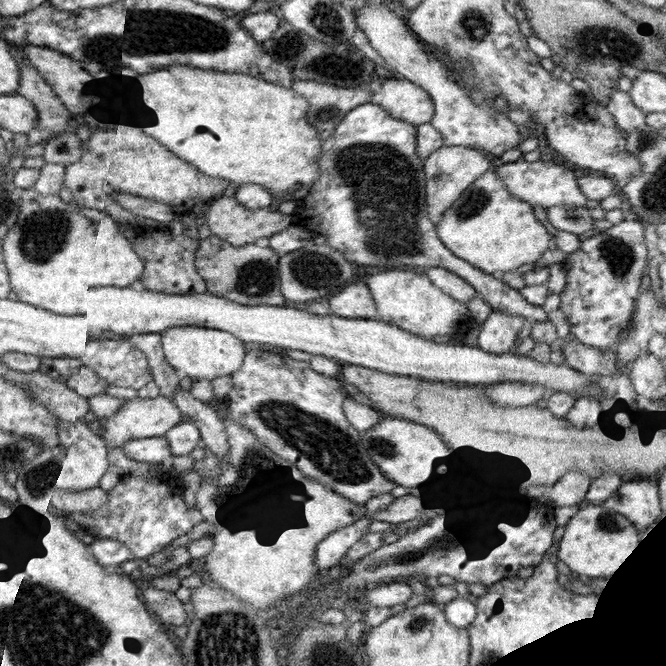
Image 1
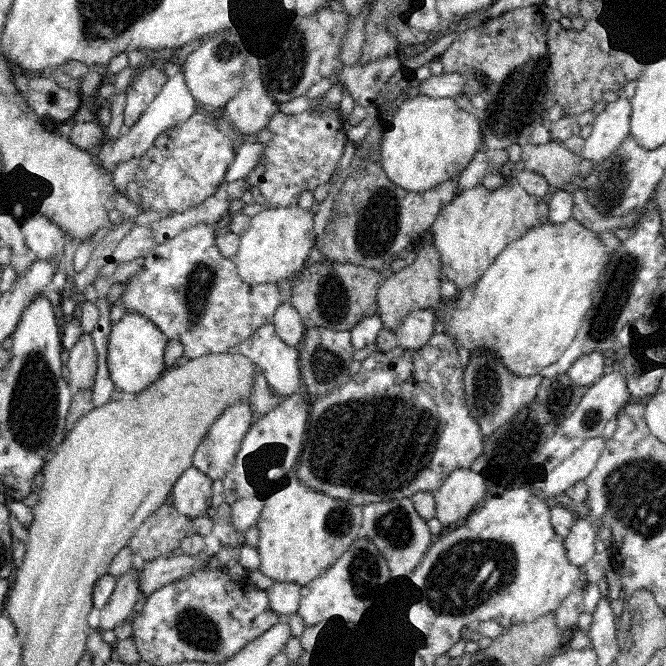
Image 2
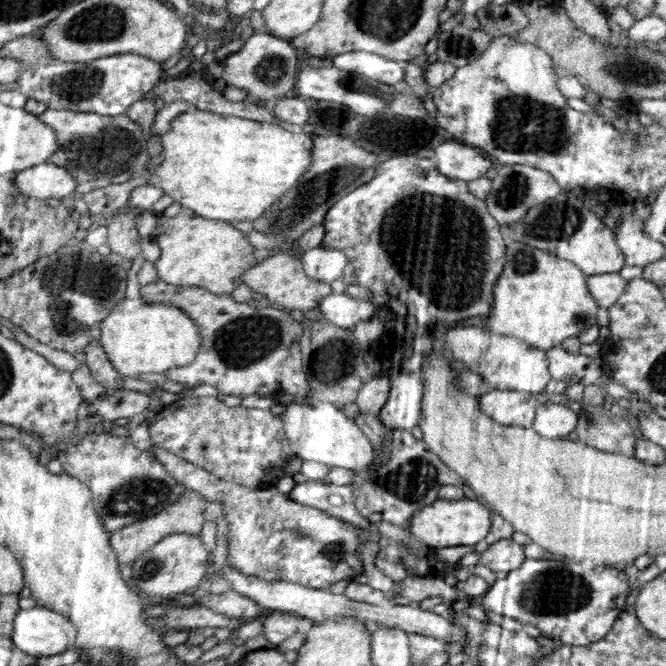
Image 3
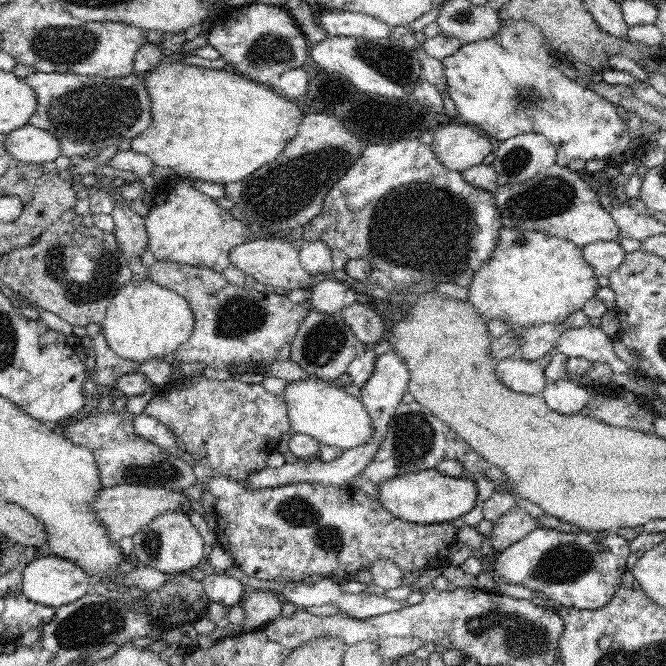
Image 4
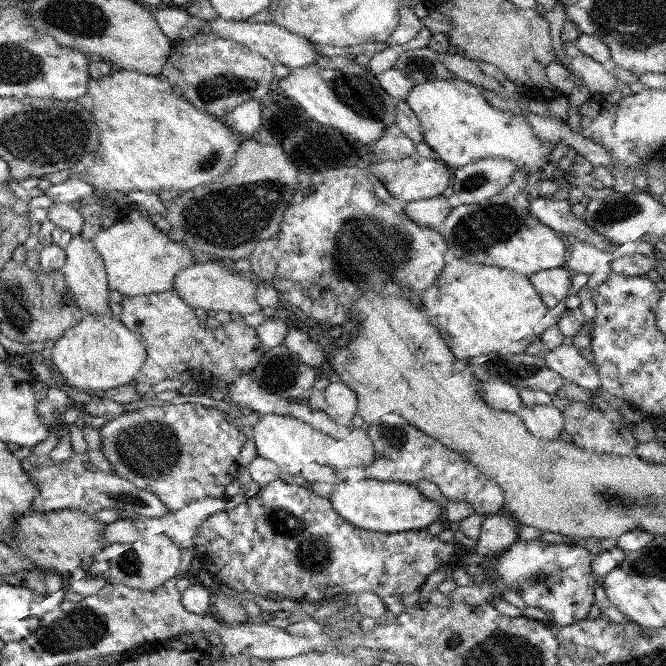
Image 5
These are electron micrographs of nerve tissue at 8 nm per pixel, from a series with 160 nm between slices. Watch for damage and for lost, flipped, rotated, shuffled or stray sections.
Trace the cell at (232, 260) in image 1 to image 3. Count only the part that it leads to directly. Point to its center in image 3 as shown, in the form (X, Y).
(335, 364)

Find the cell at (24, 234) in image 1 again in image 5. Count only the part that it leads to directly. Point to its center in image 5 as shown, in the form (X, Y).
(100, 353)

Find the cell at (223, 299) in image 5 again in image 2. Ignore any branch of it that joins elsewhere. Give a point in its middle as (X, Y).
(417, 286)

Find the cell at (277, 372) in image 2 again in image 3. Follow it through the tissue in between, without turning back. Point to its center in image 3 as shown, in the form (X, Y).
(404, 404)

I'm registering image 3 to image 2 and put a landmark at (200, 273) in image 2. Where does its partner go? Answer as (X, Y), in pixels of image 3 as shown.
(371, 489)

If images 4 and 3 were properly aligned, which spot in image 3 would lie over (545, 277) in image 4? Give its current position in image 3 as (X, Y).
(539, 304)

